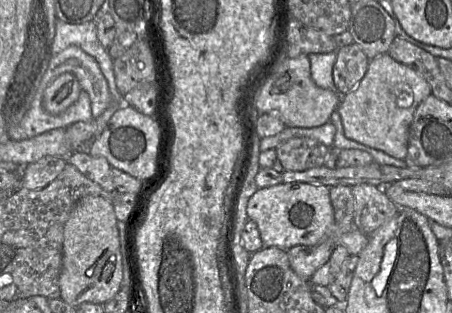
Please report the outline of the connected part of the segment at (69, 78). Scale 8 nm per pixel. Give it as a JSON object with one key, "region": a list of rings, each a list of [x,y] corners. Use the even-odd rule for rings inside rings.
{"region":[[[69,72],[63,73],[46,88],[43,107],[52,115],[61,114],[76,102],[81,91],[76,77]]]}

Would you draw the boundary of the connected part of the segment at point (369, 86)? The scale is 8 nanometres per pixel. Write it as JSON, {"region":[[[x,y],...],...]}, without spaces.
{"region":[[[387,53],[370,60],[358,86],[345,95],[337,111],[346,138],[405,159],[413,115],[418,105],[431,94],[428,82],[415,70],[391,58]]]}

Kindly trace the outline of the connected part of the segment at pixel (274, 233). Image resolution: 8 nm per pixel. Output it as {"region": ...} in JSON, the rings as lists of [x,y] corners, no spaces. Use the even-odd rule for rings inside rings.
{"region":[[[302,182],[279,183],[258,190],[247,204],[249,220],[257,224],[264,247],[288,250],[297,245],[314,246],[324,240],[334,241],[334,212],[330,187]]]}

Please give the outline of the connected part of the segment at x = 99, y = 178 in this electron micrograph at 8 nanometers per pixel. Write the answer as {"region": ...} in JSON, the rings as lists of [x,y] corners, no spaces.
{"region":[[[74,152],[66,156],[68,164],[75,166],[83,175],[99,184],[104,190],[115,190],[112,169],[108,160],[104,157],[93,157],[88,153]]]}

